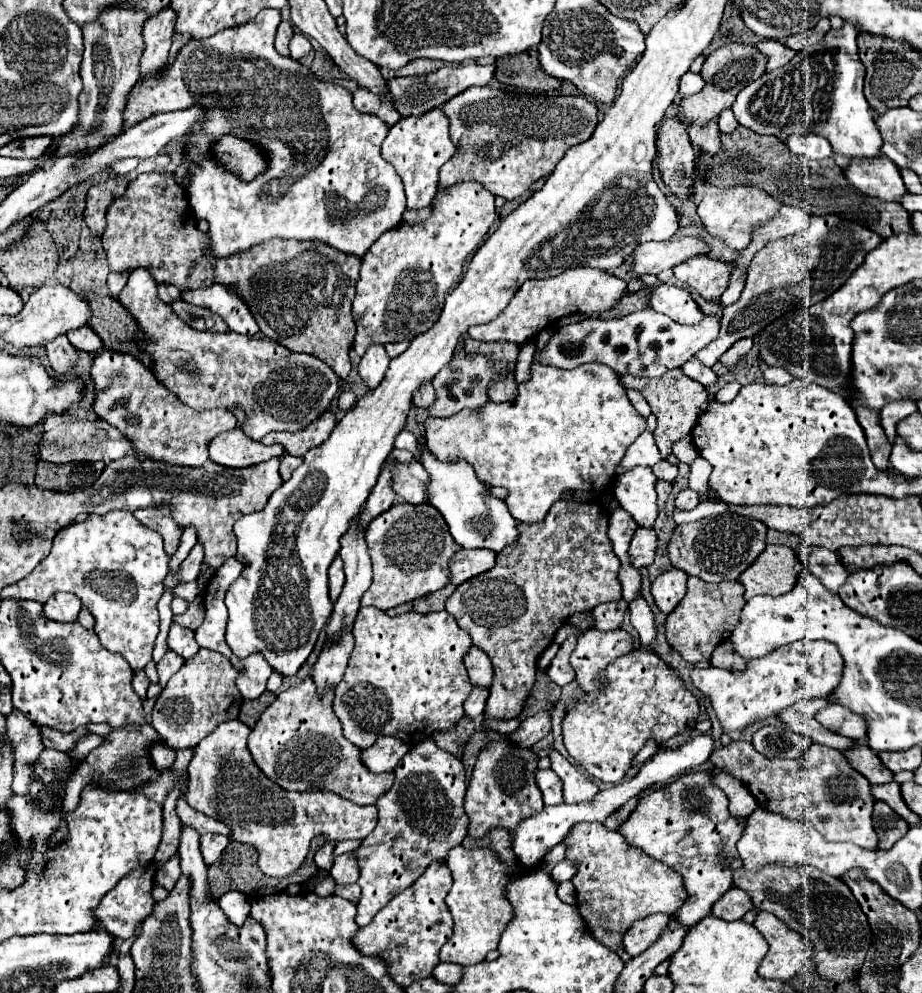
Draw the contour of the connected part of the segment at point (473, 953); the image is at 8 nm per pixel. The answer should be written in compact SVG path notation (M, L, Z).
M462 846L450 850L446 864L452 870L454 880L446 898L450 914L454 918L454 934L442 946L440 960L462 966L478 964L486 958L490 950L496 950L500 932L512 918L512 906L502 896L502 890L506 882L514 880L524 872L524 866L504 864L492 854L492 850L466 850Z

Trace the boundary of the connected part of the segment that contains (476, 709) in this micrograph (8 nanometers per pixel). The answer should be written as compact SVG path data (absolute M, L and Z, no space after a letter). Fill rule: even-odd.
M474 686L472 688L472 694L468 696L468 700L464 702L464 712L470 720L474 720L476 716L482 716L484 714L484 706L486 706L486 698L488 698L488 692Z

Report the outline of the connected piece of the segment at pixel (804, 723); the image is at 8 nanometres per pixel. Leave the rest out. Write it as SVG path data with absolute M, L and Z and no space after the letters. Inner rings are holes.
M812 698L812 700L800 700L794 706L790 706L786 712L782 712L778 718L782 722L788 724L788 728L792 728L794 732L806 734L810 736L816 744L826 744L830 748L836 748L840 752L850 750L856 742L846 738L846 736L838 736L830 730L826 730L824 726L820 726L814 718L814 714L824 708L826 704L830 704L828 698Z

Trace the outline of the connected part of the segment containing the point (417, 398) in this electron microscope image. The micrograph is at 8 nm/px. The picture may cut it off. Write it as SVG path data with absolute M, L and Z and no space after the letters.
M424 384L424 386L414 394L414 406L428 410L428 408L434 404L434 398L436 398L436 394L434 394L432 384Z

